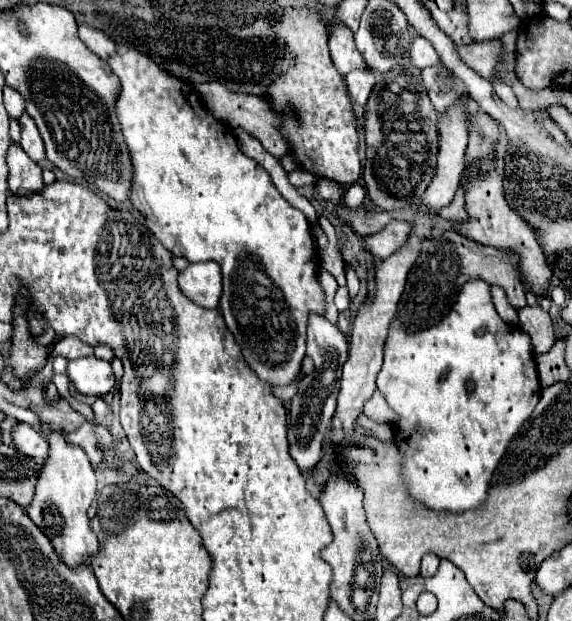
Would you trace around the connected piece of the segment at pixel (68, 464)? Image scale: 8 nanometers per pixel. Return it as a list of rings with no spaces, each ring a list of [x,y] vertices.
[[[42,428],[40,432],[48,436],[50,452],[44,468],[38,474],[36,494],[26,512],[32,522],[48,536],[58,558],[68,568],[78,568],[98,556],[98,538],[92,532],[92,524],[88,518],[88,508],[96,496],[94,468],[80,446],[68,444],[58,432],[52,432],[48,428]]]

